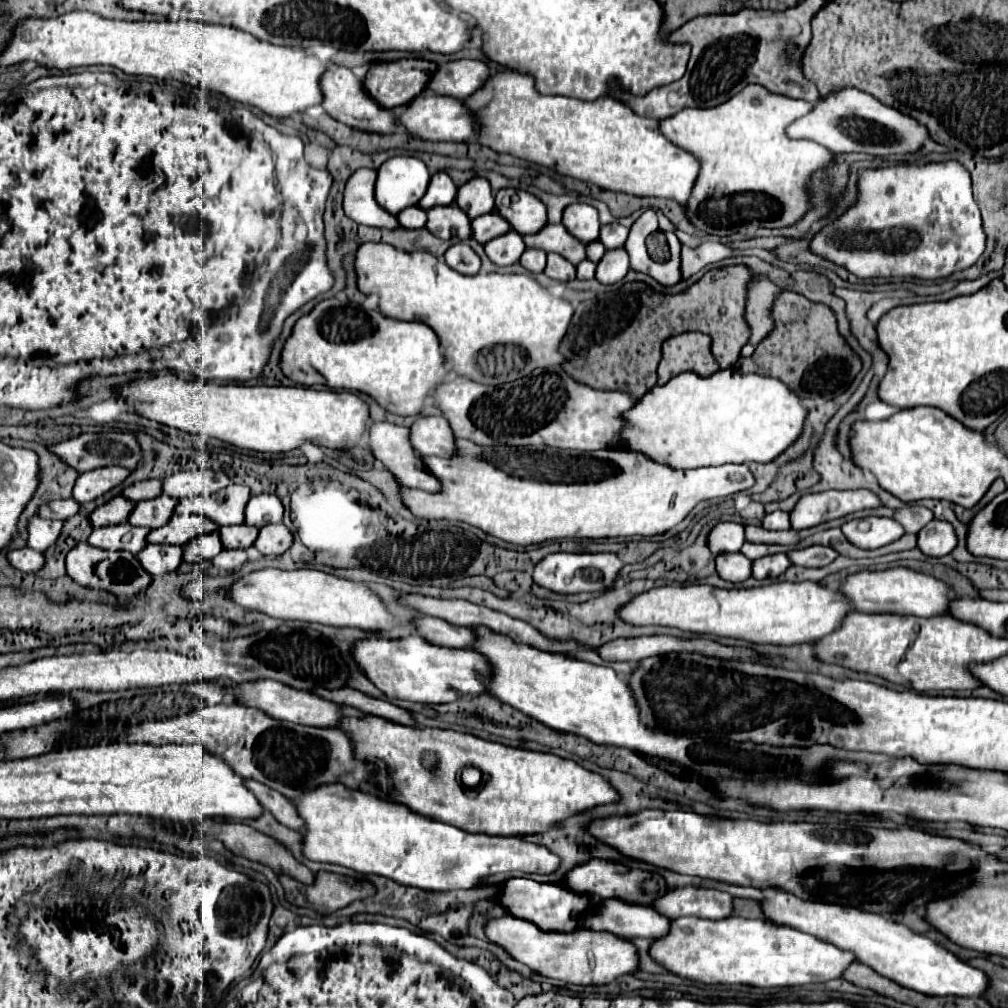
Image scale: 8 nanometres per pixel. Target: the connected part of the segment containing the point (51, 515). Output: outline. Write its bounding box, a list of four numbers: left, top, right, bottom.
[39,499,79,521]

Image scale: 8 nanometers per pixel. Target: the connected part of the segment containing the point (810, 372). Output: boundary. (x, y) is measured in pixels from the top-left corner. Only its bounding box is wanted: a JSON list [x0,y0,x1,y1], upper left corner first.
[739,291,861,399]

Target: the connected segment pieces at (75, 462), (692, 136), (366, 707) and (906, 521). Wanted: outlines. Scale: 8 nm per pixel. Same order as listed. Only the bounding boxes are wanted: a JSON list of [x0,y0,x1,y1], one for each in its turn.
[[49,433,143,473],[661,85,835,237],[315,687,417,727],[889,505,933,533]]

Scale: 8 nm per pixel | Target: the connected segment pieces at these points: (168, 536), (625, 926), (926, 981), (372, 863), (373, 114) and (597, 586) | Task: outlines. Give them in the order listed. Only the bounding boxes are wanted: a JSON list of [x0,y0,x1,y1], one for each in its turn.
[[147,515,217,545],[583,899,671,939],[761,889,989,997],[295,783,561,891],[321,65,397,133],[533,553,623,593]]

